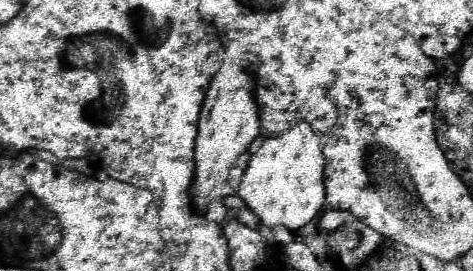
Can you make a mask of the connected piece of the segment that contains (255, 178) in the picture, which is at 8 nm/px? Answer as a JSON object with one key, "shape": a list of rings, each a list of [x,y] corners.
{"shape":[[[298,123],[278,137],[268,137],[258,153],[252,155],[244,169],[238,195],[260,217],[266,227],[282,225],[290,231],[298,231],[324,205],[324,157],[320,135],[310,129],[308,123]]]}

